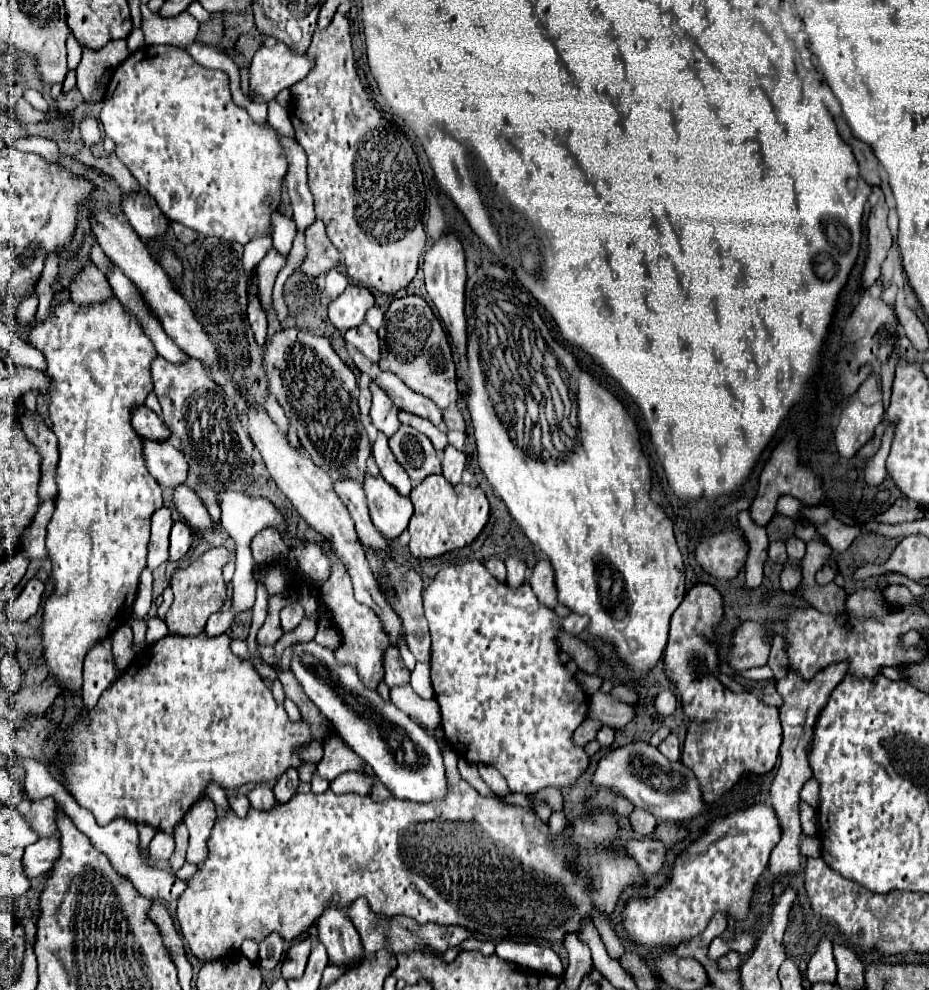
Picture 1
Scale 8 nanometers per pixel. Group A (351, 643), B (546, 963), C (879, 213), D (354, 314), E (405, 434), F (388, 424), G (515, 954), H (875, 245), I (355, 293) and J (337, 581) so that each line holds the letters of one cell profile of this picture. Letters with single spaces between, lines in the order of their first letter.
A J
B G
C H
D I
E
F

